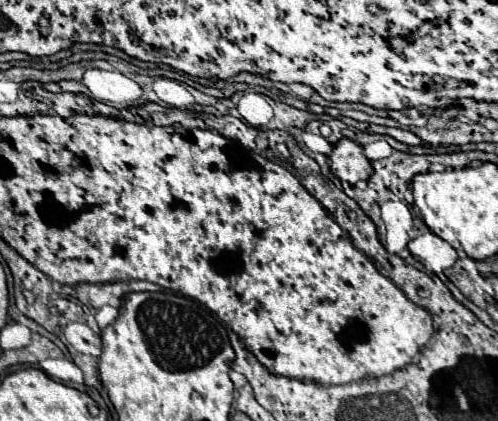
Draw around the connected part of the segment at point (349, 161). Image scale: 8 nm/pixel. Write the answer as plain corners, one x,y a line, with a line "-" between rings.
342,139
334,145
330,155
330,169
340,181
350,185
368,179
374,173
372,163
364,155
364,149
350,139

